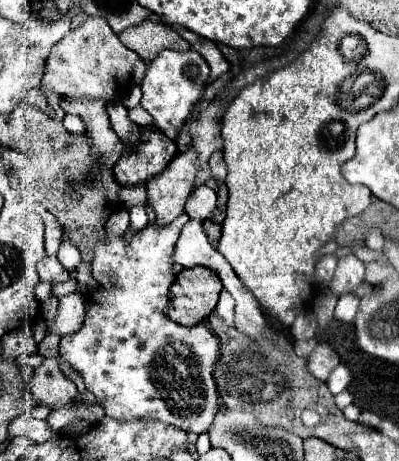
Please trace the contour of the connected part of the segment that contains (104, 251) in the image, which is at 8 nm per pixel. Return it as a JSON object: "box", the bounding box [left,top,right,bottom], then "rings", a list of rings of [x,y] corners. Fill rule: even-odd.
{"box":[60,212,220,434],"rings":[[[184,212],[168,226],[152,222],[142,232],[132,234],[130,242],[126,242],[124,236],[106,236],[96,244],[92,276],[98,280],[100,288],[86,296],[86,320],[82,328],[62,336],[60,358],[84,378],[86,388],[96,396],[106,416],[122,422],[160,420],[182,428],[184,432],[202,434],[210,428],[218,412],[218,390],[212,376],[220,352],[218,338],[204,324],[182,328],[166,316],[170,286],[174,282],[170,256],[174,254],[174,244],[188,220],[190,216]]]}

